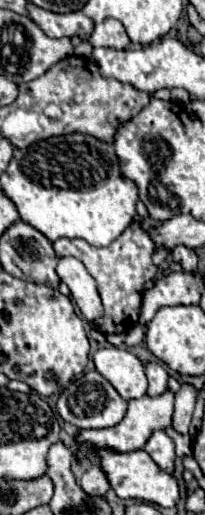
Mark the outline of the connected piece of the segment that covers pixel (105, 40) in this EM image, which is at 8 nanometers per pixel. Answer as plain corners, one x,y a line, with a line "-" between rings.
104,20
94,26
94,32
90,36
90,44
94,48
116,48
116,50
126,50
130,46
128,34
124,32
124,26
118,20

